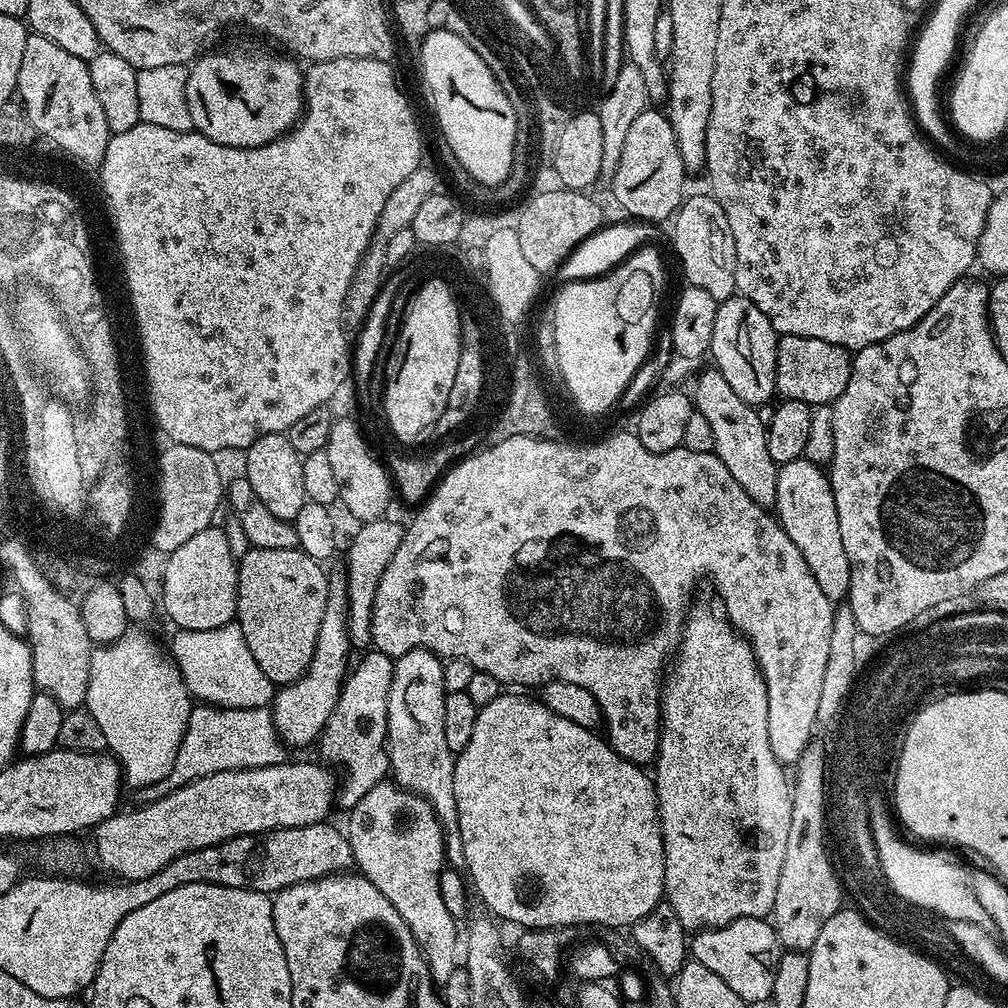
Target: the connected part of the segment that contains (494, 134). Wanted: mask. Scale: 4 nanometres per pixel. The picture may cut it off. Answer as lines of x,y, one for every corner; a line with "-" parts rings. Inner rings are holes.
434,28
419,41
420,72
432,95
436,124
452,151
451,159
477,185
497,186
511,174
516,118
513,106
494,78
490,66
458,34

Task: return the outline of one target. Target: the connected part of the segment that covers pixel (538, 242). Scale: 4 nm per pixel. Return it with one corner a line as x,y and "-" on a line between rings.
555,187
552,192
537,191
537,196
532,196
524,204
520,212
520,221
514,224
518,234
518,243
522,245
522,254
526,254
530,266
542,274
555,273
565,259
584,239
590,238
606,224
604,212
596,200
588,197
587,191
573,192
571,188

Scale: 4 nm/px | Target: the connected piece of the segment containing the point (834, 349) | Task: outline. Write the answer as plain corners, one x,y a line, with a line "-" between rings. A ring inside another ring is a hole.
780,336
776,341
776,390
783,399
801,400
809,406
831,406
850,382
853,353
834,342
805,336

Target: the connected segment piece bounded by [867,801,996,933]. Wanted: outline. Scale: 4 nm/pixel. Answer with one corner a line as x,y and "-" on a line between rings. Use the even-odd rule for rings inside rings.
887,801
884,804
870,804
867,806
867,810
869,814
869,827
871,828
871,834
877,849
881,870
883,870
887,883
899,897
921,907
923,910
931,911
948,919
970,922
974,925
978,925
989,933
995,931
996,928
993,919
990,918
990,914
979,905
978,898
974,897
976,892
976,880
972,880
972,884
968,884
968,876
976,876
976,866
962,865
954,861
952,857
940,852
916,850
906,844
894,830
895,823
892,815
891,801

